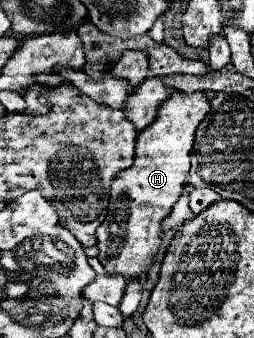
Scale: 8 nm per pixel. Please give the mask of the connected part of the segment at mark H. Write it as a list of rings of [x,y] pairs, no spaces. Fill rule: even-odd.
[[[174,92],[158,110],[158,118],[138,134],[134,164],[112,182],[108,216],[98,226],[98,260],[108,274],[146,278],[162,246],[162,220],[178,202],[190,170],[190,154],[198,124],[210,110],[202,92]]]

